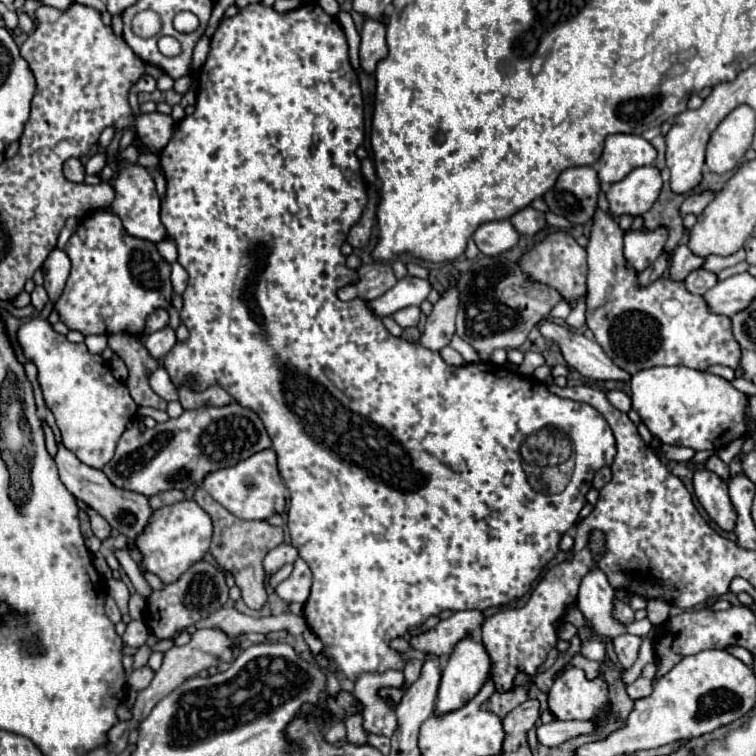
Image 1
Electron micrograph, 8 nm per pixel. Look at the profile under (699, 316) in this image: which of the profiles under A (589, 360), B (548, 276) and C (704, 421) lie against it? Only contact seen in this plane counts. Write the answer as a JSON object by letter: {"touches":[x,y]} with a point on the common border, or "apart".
{"A":{"touches":[609,357]},"B":{"touches":[587,272]},"C":{"touches":[669,365]}}

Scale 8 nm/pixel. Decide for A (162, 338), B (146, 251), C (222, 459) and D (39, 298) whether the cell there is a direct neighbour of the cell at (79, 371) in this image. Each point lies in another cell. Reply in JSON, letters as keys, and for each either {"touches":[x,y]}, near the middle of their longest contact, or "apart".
{"A":"apart","B":{"touches":[67,278]},"C":{"touches":[114,449]},"D":{"touches":[48,299]}}

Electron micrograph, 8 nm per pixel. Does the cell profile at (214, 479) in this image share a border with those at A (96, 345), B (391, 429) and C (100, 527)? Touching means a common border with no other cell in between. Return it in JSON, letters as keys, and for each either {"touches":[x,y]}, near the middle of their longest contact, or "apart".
{"A":"apart","B":{"touches":[280,475]},"C":"apart"}

